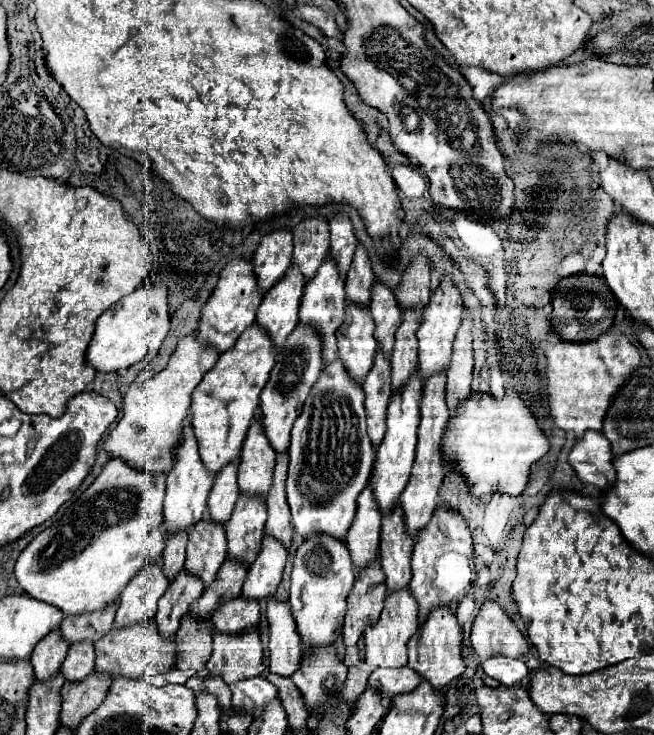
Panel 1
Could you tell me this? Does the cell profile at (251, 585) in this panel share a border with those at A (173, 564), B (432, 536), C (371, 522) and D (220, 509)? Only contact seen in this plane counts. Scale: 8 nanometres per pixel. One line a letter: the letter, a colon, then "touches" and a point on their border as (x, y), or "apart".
A: apart
B: apart
C: apart
D: apart

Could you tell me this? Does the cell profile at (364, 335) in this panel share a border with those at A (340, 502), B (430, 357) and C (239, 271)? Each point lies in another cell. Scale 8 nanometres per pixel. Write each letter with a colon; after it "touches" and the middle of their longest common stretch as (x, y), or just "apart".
A: touches (347, 371)
B: apart
C: apart

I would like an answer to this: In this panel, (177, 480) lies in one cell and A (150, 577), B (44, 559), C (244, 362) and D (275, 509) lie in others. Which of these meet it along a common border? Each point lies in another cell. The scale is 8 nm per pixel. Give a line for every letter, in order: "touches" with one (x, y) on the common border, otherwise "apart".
A: apart
B: touches (163, 505)
C: touches (198, 449)
D: apart

